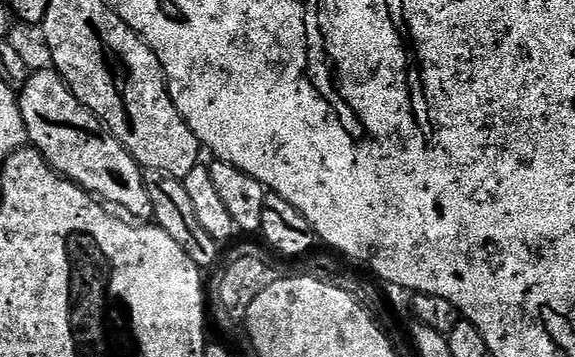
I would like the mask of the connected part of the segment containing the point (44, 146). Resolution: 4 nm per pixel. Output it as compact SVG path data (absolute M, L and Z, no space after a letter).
M47 69L35 75L33 72L21 84L17 98L29 142L62 178L72 180L107 204L115 203L110 204L115 208L123 207L127 216L135 215L130 216L135 220L146 221L153 216L154 206L143 168L139 167L122 142L110 132L110 128L74 96L57 71Z

